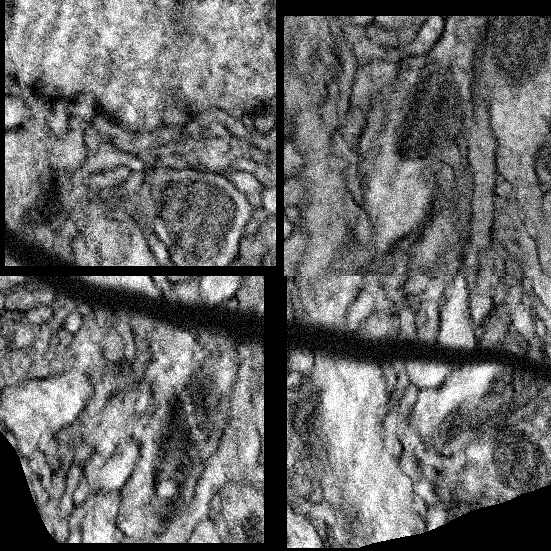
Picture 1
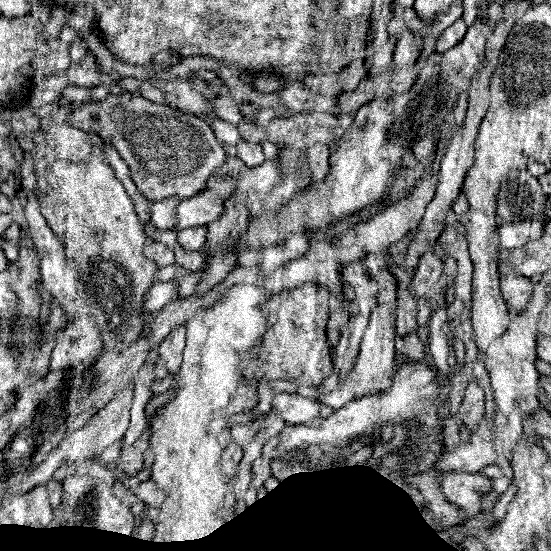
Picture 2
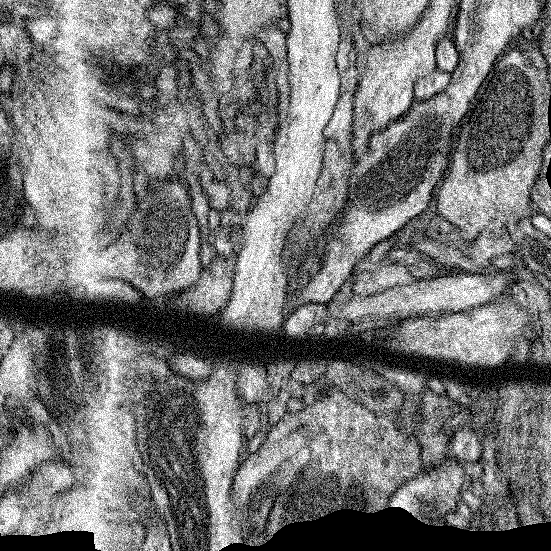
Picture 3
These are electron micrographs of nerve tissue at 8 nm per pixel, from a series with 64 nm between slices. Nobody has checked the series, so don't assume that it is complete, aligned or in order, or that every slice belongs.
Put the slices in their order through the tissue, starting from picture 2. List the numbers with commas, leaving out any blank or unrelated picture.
2, 1, 3

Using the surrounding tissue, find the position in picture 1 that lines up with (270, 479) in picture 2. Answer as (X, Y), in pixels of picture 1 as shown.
(439, 459)

